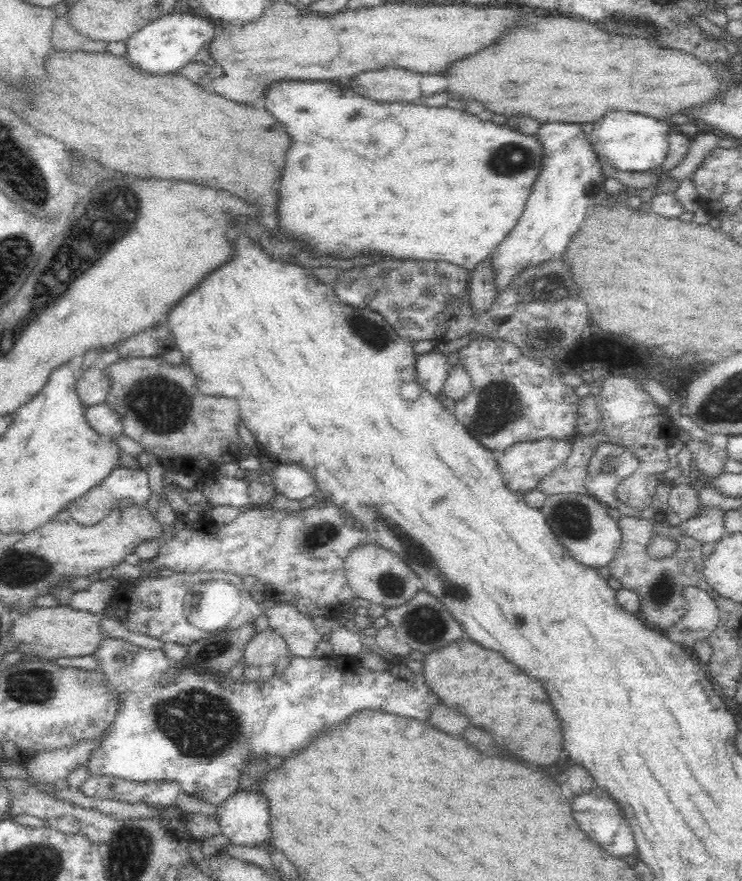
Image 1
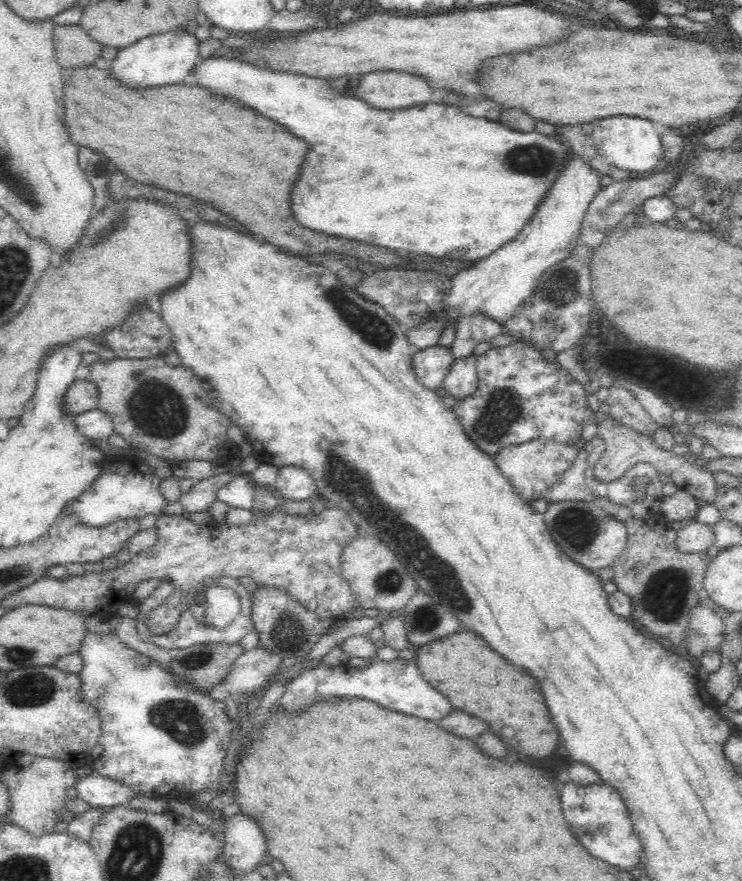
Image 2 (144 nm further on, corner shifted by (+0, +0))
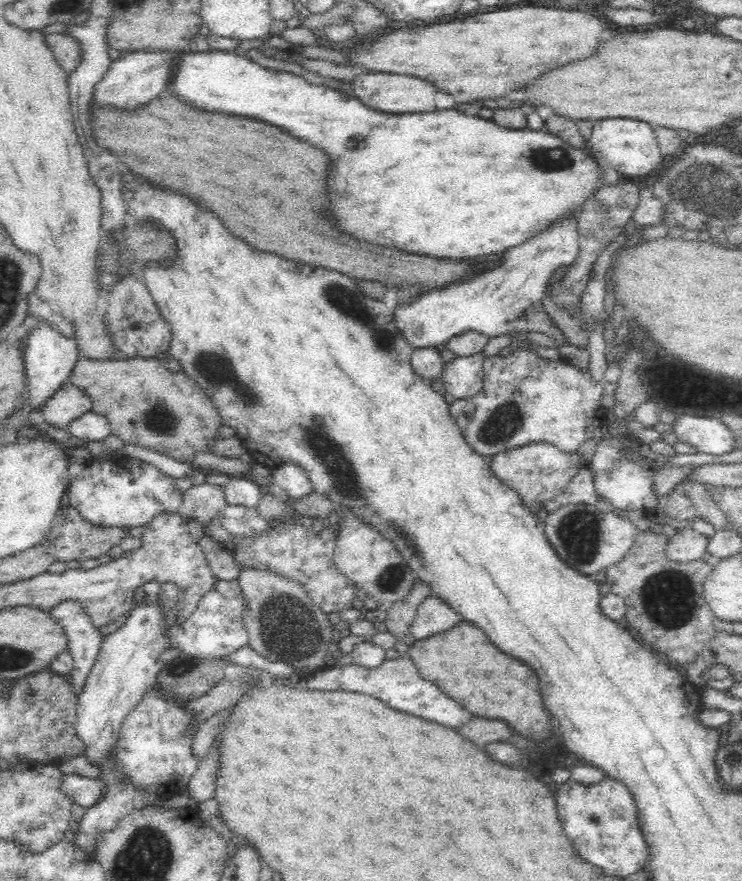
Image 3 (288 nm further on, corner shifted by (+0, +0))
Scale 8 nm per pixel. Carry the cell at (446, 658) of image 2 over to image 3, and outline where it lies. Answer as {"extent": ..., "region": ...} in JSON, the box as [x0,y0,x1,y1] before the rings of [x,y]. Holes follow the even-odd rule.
{"extent":[408,622,548,744],"region":[[[460,622],[454,628],[414,642],[408,654],[422,680],[432,682],[460,706],[464,706],[474,718],[498,718],[504,720],[518,736],[536,744],[536,738],[546,738],[548,712],[538,692],[540,680],[532,668],[500,652],[476,624]]]}

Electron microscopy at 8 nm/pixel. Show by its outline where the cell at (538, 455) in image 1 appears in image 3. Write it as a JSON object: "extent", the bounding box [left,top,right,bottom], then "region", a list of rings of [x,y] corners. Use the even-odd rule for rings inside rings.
{"extent":[488,442,582,514],"region":[[[544,442],[522,446],[522,448],[510,448],[506,452],[490,456],[488,460],[490,460],[490,468],[492,468],[494,476],[498,480],[502,480],[504,484],[512,486],[520,494],[522,502],[534,514],[544,510],[544,504],[550,498],[554,498],[558,492],[562,492],[582,466],[582,458],[578,452],[564,452],[564,450],[544,444]]]}

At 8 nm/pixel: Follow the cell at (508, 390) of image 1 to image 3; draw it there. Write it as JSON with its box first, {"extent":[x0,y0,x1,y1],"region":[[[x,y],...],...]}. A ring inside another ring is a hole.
{"extent":[450,350,608,456],"region":[[[516,350],[510,356],[490,356],[482,368],[484,380],[478,396],[456,400],[450,404],[450,416],[456,420],[462,436],[470,448],[482,456],[496,456],[510,448],[530,446],[530,442],[544,442],[564,452],[578,452],[580,444],[592,440],[596,428],[604,428],[608,422],[608,402],[604,396],[604,380],[592,378],[590,372],[580,372],[578,366],[564,360],[538,358],[528,350]]]}

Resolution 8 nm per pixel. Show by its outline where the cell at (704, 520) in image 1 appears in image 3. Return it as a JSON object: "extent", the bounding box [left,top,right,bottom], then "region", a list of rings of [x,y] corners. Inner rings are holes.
{"extent":[666,528,710,564],"region":[[[684,528],[676,536],[672,536],[670,544],[666,546],[666,556],[670,558],[670,562],[688,564],[694,560],[702,560],[704,554],[708,554],[708,544],[710,544],[708,536],[692,528]]]}

